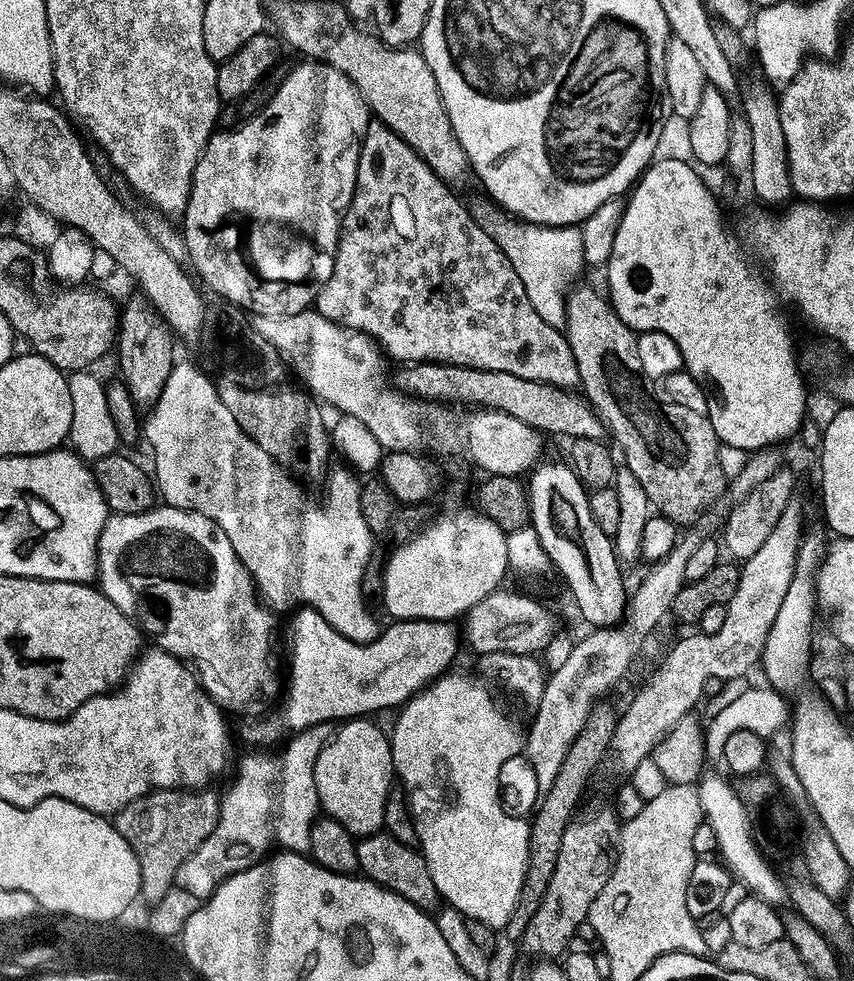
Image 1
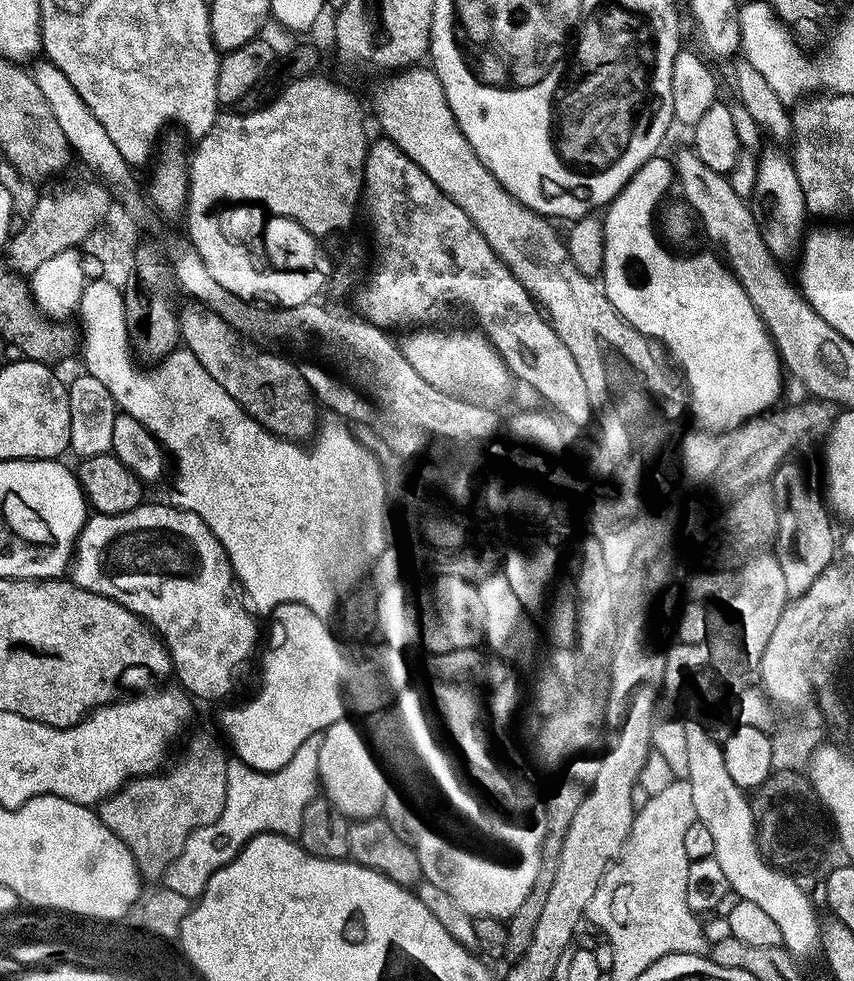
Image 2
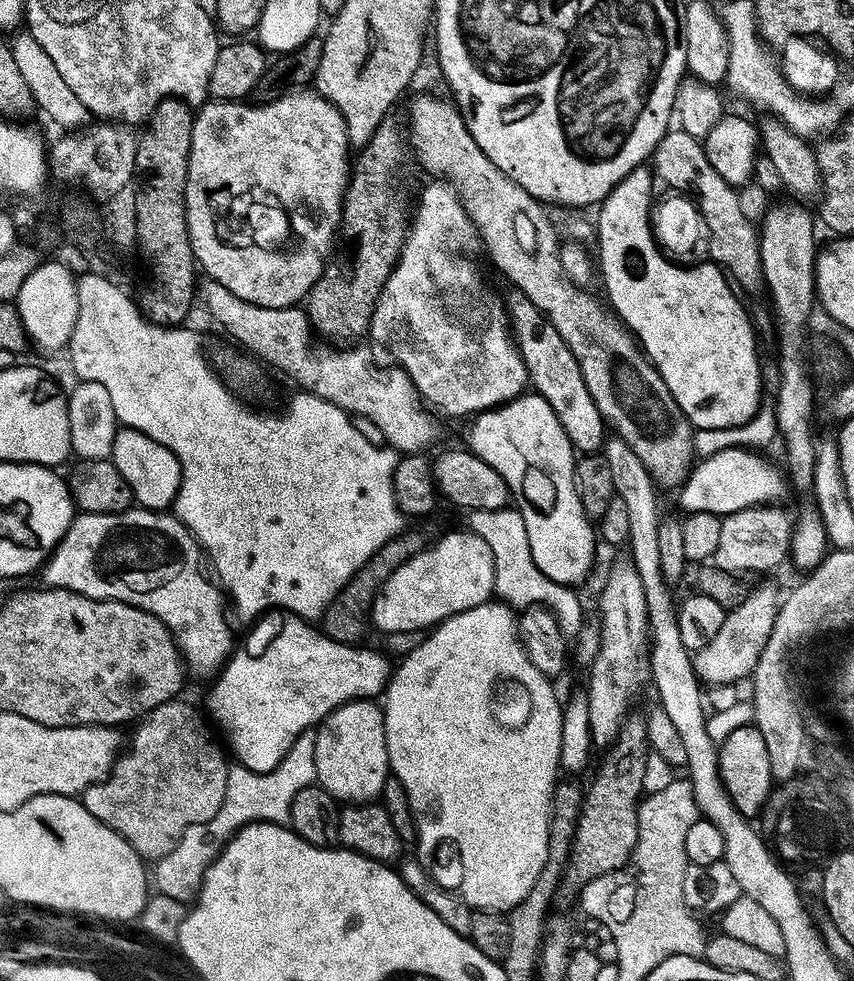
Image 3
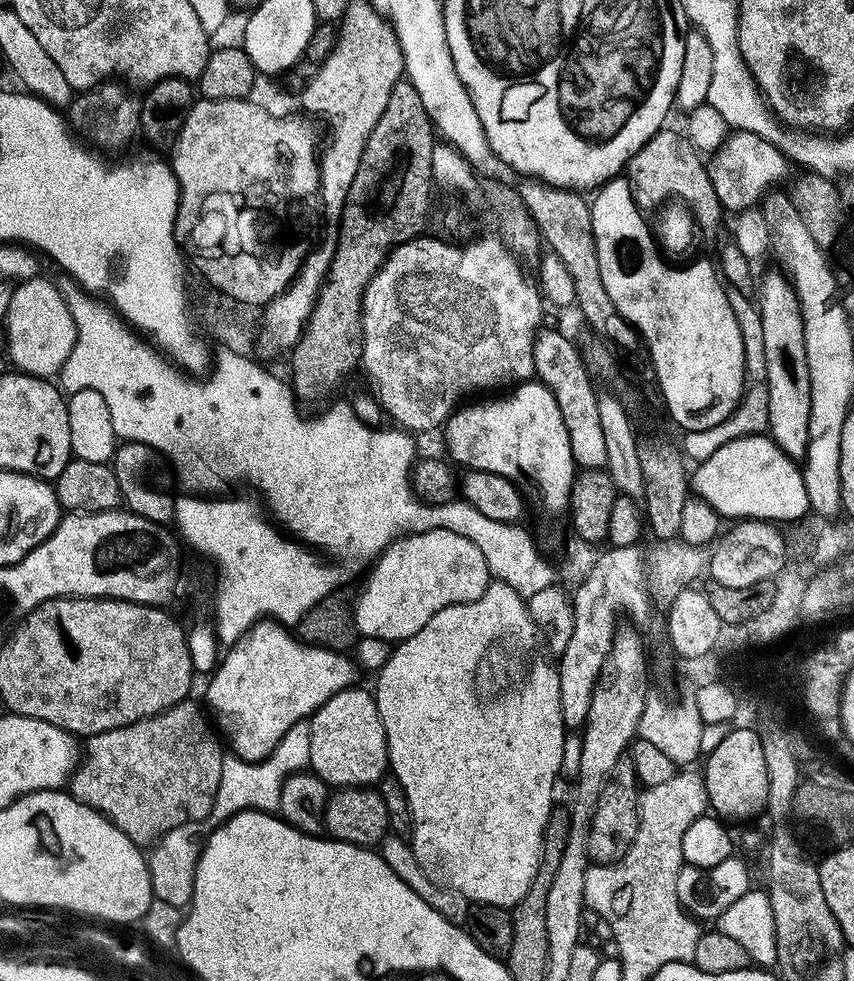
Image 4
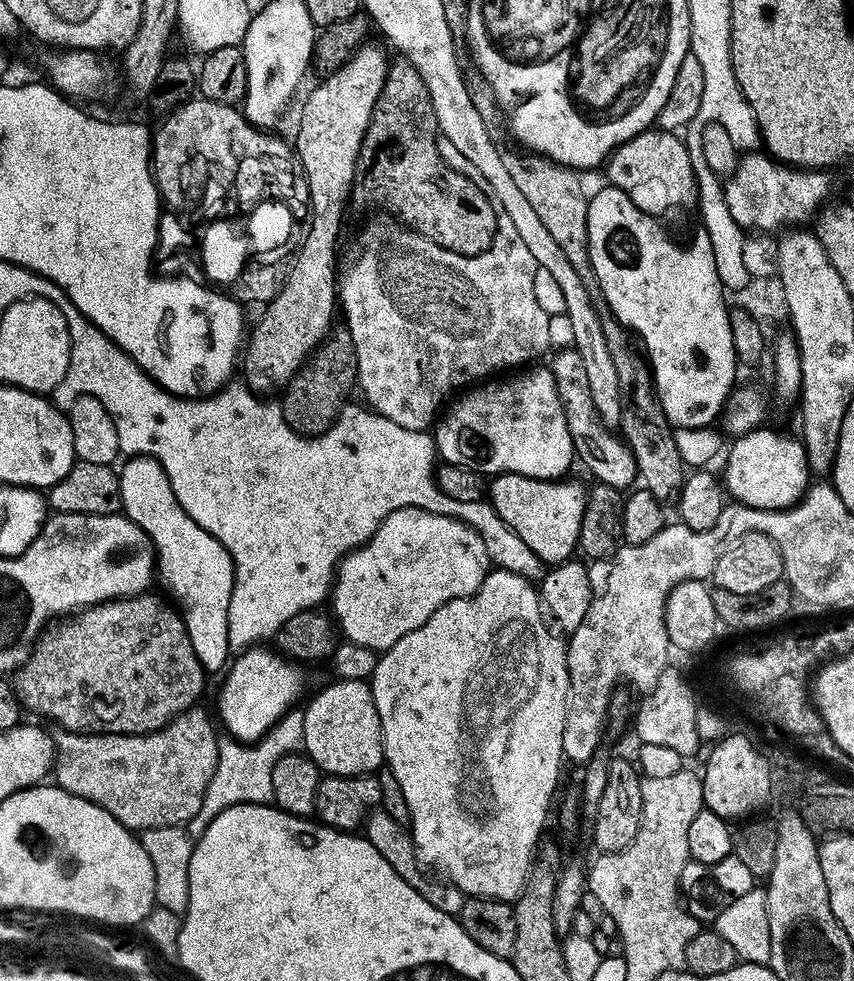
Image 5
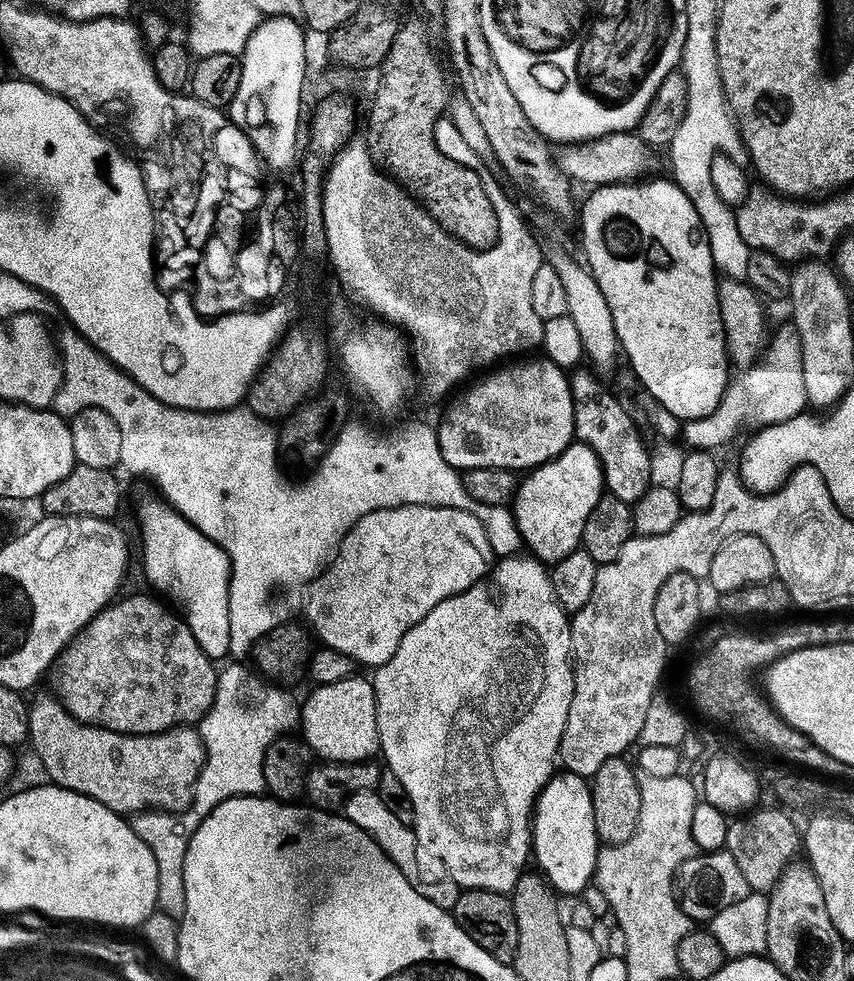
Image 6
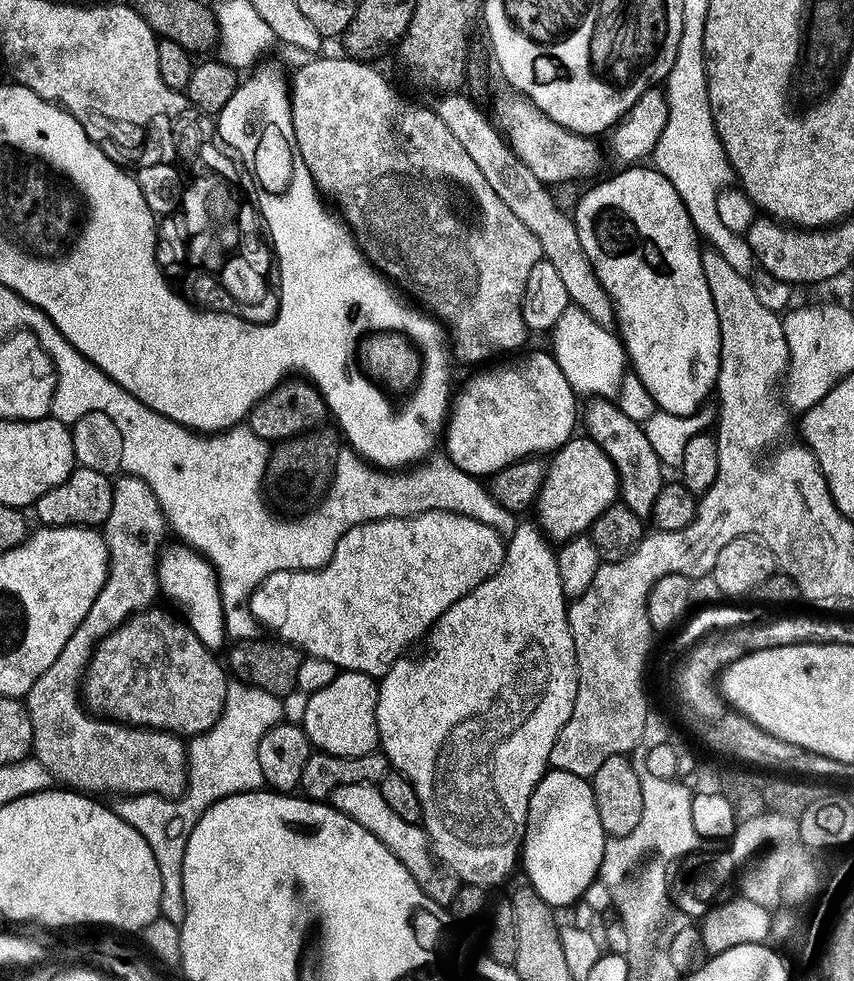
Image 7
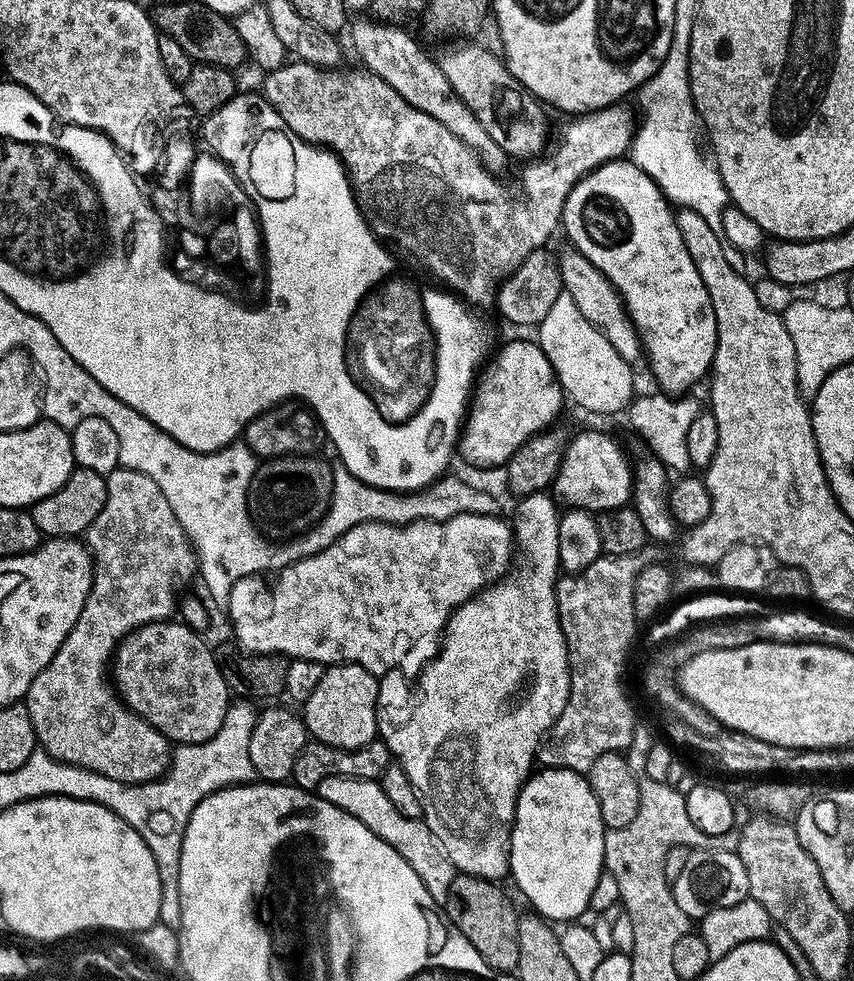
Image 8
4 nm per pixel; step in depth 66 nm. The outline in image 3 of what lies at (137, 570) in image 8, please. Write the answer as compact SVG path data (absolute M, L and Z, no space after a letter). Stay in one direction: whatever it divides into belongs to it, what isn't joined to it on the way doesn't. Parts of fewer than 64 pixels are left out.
M184 698L166 701L148 713L143 722L135 725L137 728L132 736L132 745L129 748L127 745L126 750L116 757L108 779L92 784L82 793L86 810L110 826L110 830L117 832L145 862L155 862L170 854L186 829L210 822L226 798L230 760L224 757L225 749L220 749L219 742L208 729L209 721L203 718L199 710L187 704Z

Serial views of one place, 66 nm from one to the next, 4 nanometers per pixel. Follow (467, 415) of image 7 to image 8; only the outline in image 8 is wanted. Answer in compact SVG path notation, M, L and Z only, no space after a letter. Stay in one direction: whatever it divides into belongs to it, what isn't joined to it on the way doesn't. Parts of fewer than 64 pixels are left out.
M512 340L504 345L494 364L483 374L482 380L475 385L471 408L465 419L458 441L458 454L463 460L478 468L492 466L503 467L510 457L532 436L547 431L555 420L564 403L564 393L559 384L554 368L537 341Z

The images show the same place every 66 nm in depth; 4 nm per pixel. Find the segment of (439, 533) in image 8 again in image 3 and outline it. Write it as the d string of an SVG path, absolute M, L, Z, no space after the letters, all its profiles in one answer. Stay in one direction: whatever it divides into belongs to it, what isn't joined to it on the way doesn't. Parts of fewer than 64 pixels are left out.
M445 531L435 544L390 574L371 610L371 623L377 624L381 633L428 630L462 610L493 599L496 567L490 546L478 534L463 531Z

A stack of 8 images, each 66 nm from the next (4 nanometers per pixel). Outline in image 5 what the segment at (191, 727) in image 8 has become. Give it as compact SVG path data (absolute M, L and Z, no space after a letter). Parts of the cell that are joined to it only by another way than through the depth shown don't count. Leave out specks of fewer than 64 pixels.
M141 594L139 596L129 596L119 600L106 600L103 604L94 604L86 608L81 608L75 614L45 627L40 633L40 639L32 645L32 652L28 656L28 661L19 668L14 676L14 687L16 695L21 698L27 698L31 692L44 691L46 695L53 696L60 700L60 704L48 704L44 712L48 716L53 716L60 724L61 729L69 732L82 732L85 734L118 734L119 736L145 736L147 732L157 732L159 728L165 728L175 716L180 716L188 711L197 703L196 700L204 692L204 679L206 673L194 649L190 646L190 635L187 634L187 628L184 625L183 618L179 611L169 601L159 600L153 594Z

